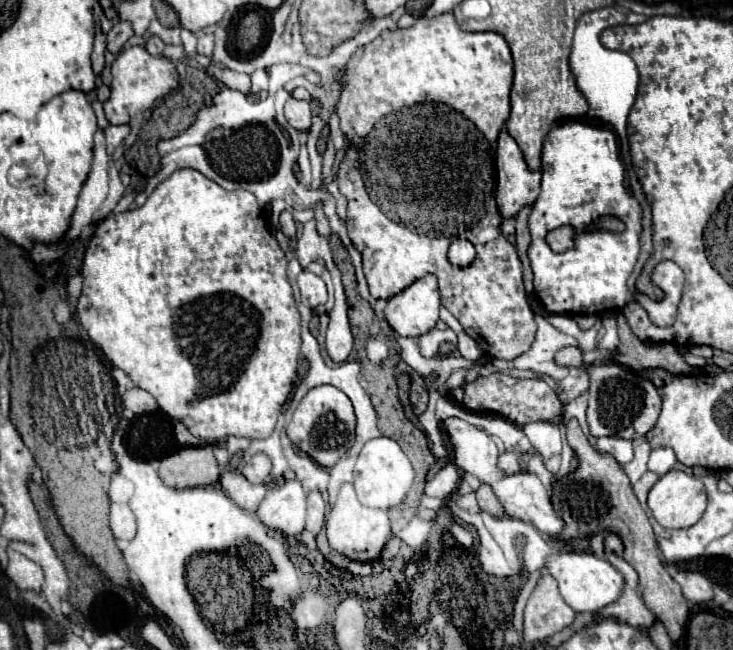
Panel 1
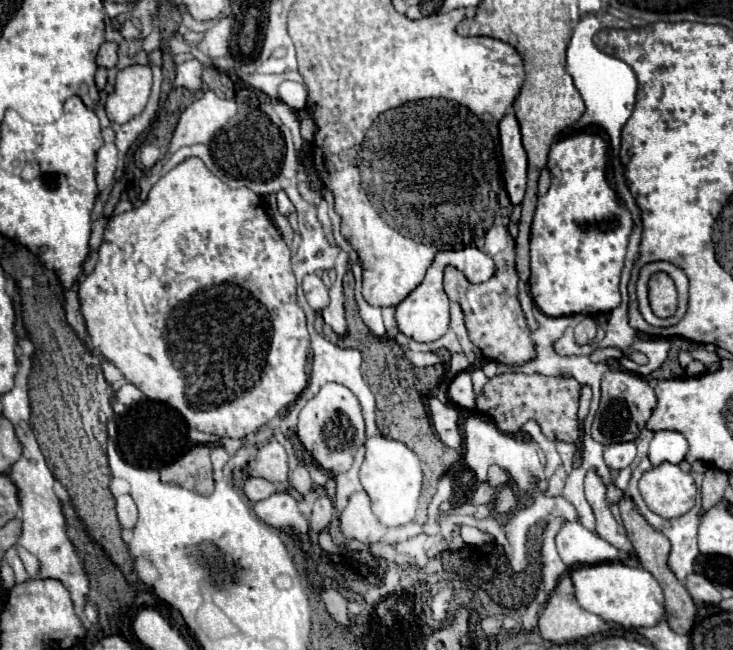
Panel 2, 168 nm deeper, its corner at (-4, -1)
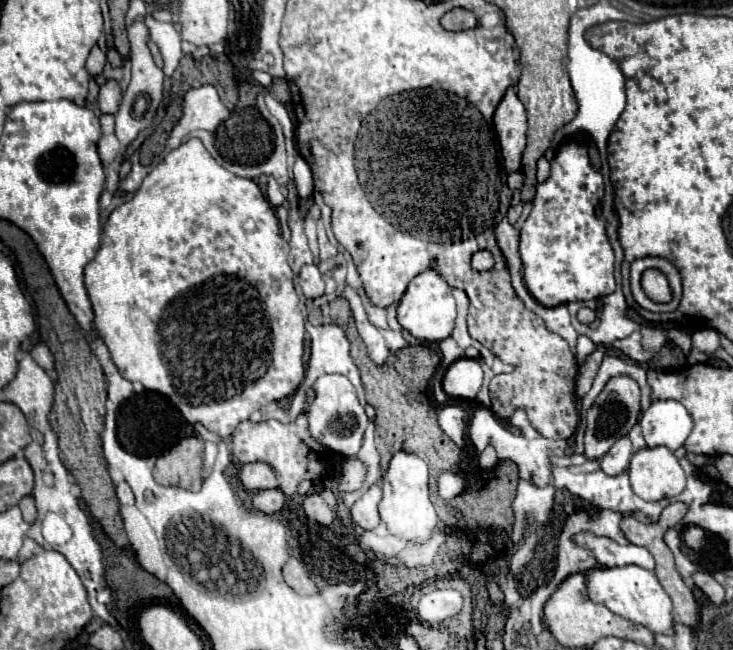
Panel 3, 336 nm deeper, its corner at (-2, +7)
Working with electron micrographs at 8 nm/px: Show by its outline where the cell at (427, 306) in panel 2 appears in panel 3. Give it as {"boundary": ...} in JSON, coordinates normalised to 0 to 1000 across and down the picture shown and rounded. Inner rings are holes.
{"boundary":[[[584,412],[581,418],[570,422],[557,437],[557,446],[551,449],[551,455],[543,468],[540,486],[543,486],[546,502],[551,508],[557,508],[562,517],[587,523],[587,526],[606,523],[614,517],[614,511],[619,505],[619,489],[622,489],[622,465],[617,455],[617,443],[608,437],[608,431],[592,412]]]}

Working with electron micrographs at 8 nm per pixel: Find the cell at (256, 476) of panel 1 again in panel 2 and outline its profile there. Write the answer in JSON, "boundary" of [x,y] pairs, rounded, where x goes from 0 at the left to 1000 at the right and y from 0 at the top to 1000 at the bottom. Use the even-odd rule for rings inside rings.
{"boundary":[[[368,680],[338,708],[338,729],[355,732],[368,742],[393,738],[393,695],[382,680]]]}

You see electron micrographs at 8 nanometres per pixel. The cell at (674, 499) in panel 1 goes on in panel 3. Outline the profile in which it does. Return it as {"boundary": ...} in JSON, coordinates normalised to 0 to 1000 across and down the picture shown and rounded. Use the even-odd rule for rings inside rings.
{"boundary":[[[909,686],[865,695],[857,729],[862,754],[884,772],[920,766],[936,751],[933,723],[920,695]]]}

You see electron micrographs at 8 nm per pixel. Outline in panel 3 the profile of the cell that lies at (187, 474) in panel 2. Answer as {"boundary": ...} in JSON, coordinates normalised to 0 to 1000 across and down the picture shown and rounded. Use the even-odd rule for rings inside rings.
{"boundary":[[[270,671],[251,674],[232,695],[213,708],[210,738],[224,748],[248,748],[270,757],[276,751],[278,677]]]}

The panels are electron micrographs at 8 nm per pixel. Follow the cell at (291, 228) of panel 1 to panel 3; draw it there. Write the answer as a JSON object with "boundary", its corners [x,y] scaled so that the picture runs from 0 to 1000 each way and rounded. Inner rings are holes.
{"boundary":[[[368,274],[368,280],[366,280],[363,302],[366,302],[366,308],[368,308],[368,314],[371,314],[371,317],[382,317],[382,314],[387,311],[387,302],[385,302],[385,295],[382,295],[382,286],[377,283],[377,277],[374,277],[374,274]]]}

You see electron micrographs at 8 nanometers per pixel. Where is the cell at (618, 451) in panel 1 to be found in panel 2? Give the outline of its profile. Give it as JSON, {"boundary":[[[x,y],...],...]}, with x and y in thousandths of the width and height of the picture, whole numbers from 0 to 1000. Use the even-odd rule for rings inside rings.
{"boundary":[[[846,680],[832,683],[824,689],[824,708],[832,723],[849,723],[859,717],[868,705],[868,683],[865,680]]]}

